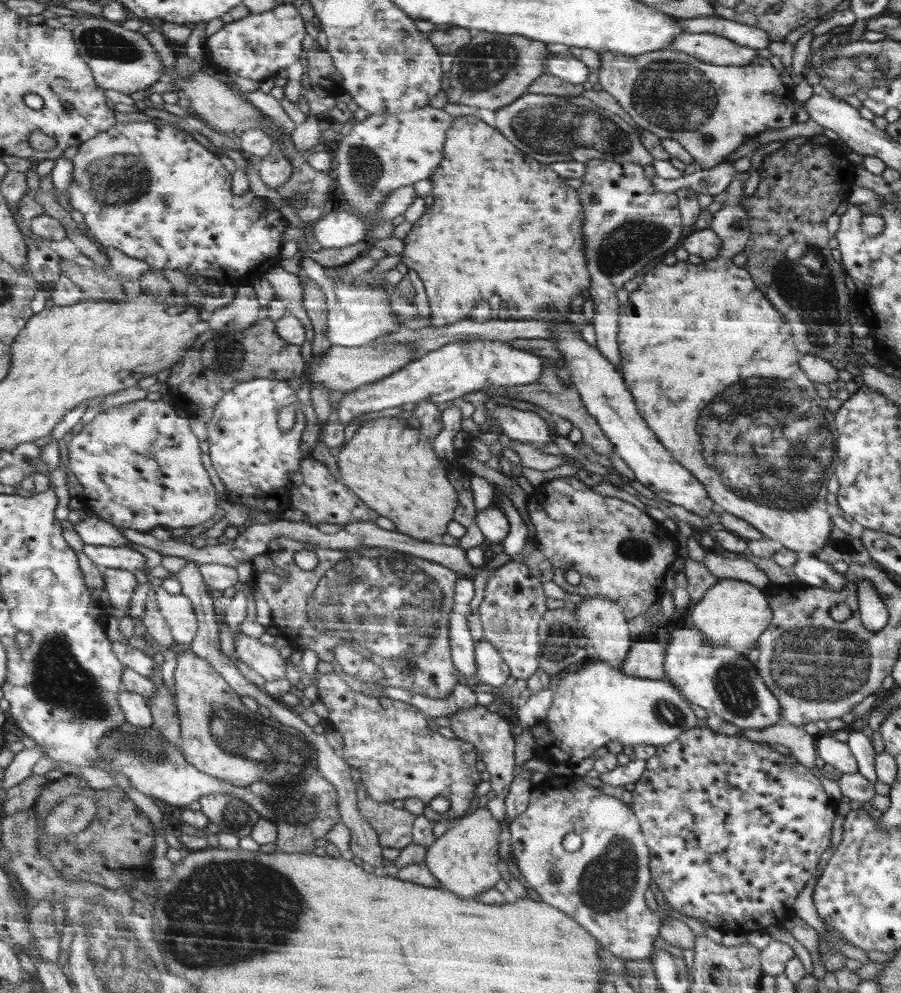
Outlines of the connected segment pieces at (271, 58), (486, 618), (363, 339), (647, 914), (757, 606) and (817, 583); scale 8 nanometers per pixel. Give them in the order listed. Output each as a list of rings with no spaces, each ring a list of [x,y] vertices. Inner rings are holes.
[[[291,1],[262,14],[250,14],[226,24],[218,33],[206,40],[205,60],[208,63],[219,64],[242,78],[260,82],[276,78],[280,69],[288,68],[300,58],[302,42],[308,37],[304,23]]]
[[[510,560],[496,568],[487,579],[479,606],[483,639],[498,648],[514,678],[530,678],[539,668],[540,637],[537,630],[543,614],[548,610],[546,600],[542,583],[522,562]]]
[[[301,258],[300,267],[324,293],[328,306],[326,336],[332,345],[342,347],[369,345],[379,336],[394,333],[400,328],[398,318],[391,309],[390,295],[394,294],[393,290],[384,291],[378,290],[378,288],[366,288],[366,286],[348,286],[338,278],[329,277],[325,268],[313,259]]]
[[[578,780],[576,790],[550,788],[542,792],[538,784],[531,791],[532,796],[529,797],[526,810],[515,817],[509,826],[510,853],[516,868],[524,876],[524,882],[538,892],[538,896],[546,904],[554,905],[574,917],[574,920],[578,920],[578,923],[614,956],[628,960],[650,958],[652,944],[657,942],[658,930],[662,922],[668,918],[668,912],[664,912],[661,907],[652,912],[646,906],[644,890],[650,882],[648,862],[652,861],[649,846],[644,842],[645,834],[640,834],[640,830],[624,830],[630,824],[632,828],[638,828],[636,820],[630,820],[630,808],[622,804],[618,798],[610,798],[582,780]],[[571,832],[580,835],[583,841],[581,848],[575,852],[569,852],[562,847],[562,839]],[[550,876],[558,878],[555,884],[550,883]]]
[[[720,579],[691,607],[689,624],[706,634],[705,638],[711,645],[735,648],[744,653],[744,650],[750,650],[758,644],[758,638],[768,628],[773,611],[770,607],[757,585],[749,581]]]
[[[807,552],[798,553],[798,559],[792,568],[803,585],[840,590],[846,583],[846,576],[836,572],[832,564],[821,561]]]

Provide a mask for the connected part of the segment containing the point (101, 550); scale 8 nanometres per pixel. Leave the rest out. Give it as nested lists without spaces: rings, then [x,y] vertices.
[[[85,543],[85,554],[102,570],[124,568],[128,570],[144,569],[148,558],[128,545],[113,547]]]

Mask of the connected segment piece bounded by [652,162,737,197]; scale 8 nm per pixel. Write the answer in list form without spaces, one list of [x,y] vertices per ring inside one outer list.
[[[724,162],[709,169],[698,168],[690,175],[670,180],[664,180],[655,175],[652,177],[652,183],[662,192],[676,192],[682,187],[688,187],[688,189],[713,197],[726,191],[736,174],[734,162]]]

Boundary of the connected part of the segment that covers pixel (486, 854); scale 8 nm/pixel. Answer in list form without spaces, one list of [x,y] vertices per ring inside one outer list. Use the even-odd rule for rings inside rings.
[[[478,806],[472,814],[451,824],[447,832],[427,848],[424,863],[428,870],[441,882],[442,888],[448,889],[456,896],[464,899],[476,899],[478,892],[496,886],[496,882],[500,880],[500,872],[498,872],[498,860],[500,860],[498,858],[498,836],[500,836],[500,832],[502,832],[502,826],[500,826],[497,818],[490,813],[490,809],[486,806]]]

